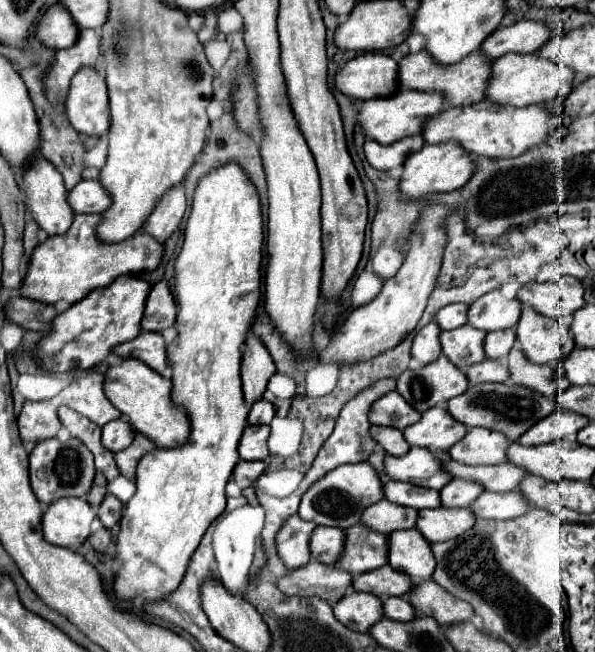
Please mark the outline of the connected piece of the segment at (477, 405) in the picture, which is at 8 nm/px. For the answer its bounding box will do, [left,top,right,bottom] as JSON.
[449,383,557,441]

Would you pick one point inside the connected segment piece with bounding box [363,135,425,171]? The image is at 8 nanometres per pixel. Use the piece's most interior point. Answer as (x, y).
(381, 157)

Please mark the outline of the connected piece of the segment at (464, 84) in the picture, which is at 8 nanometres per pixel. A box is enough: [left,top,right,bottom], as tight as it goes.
[399,51,491,105]

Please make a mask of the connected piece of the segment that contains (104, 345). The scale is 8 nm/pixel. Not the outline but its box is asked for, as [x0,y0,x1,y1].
[37,275,149,371]

